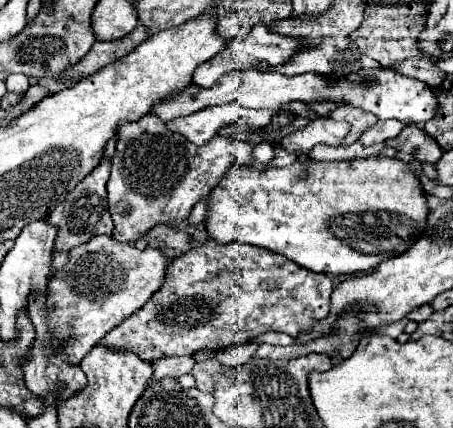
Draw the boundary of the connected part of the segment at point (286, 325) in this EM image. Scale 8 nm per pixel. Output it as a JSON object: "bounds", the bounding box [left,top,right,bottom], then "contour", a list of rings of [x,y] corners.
{"bounds":[99,239,333,361],"contour":[[[207,239],[201,247],[177,257],[169,263],[161,289],[133,313],[127,321],[107,333],[99,345],[117,351],[131,351],[141,361],[151,361],[169,355],[195,355],[197,351],[219,351],[237,343],[253,341],[267,331],[281,331],[291,337],[307,331],[315,321],[329,313],[329,297],[333,281],[315,271],[307,271],[283,255],[247,243],[219,245]]]}

